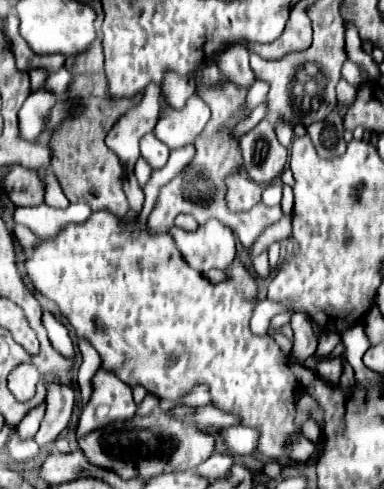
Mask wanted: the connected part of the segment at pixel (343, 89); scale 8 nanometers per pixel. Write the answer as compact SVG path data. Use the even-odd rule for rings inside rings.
M344 79L338 83L338 93L336 93L336 97L338 97L338 105L340 107L348 107L348 103L352 103L354 101L354 97L356 97L356 87L352 87L350 83L346 83Z

